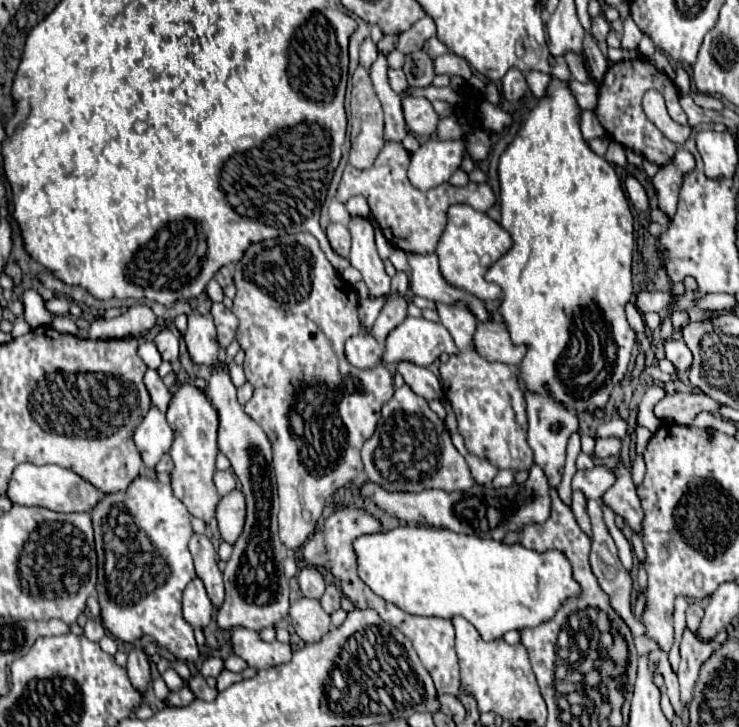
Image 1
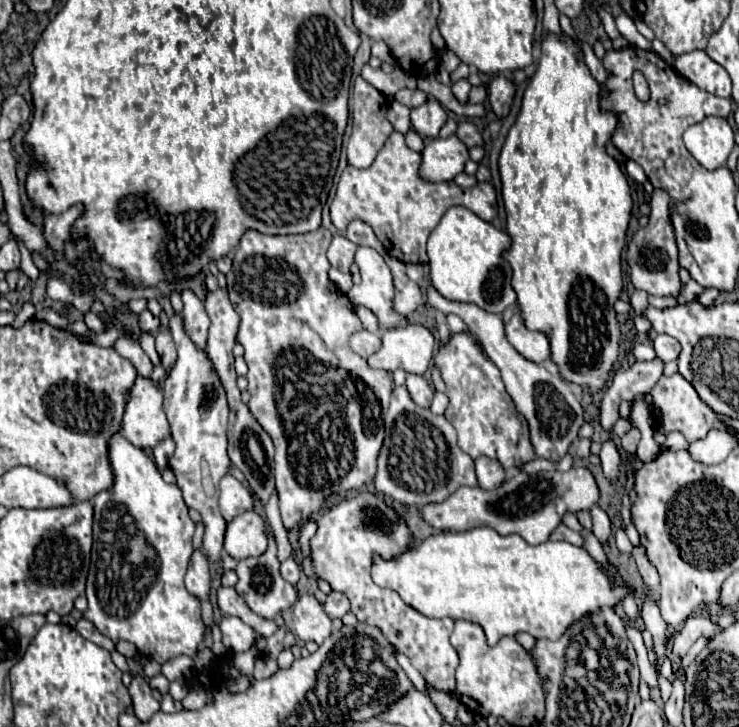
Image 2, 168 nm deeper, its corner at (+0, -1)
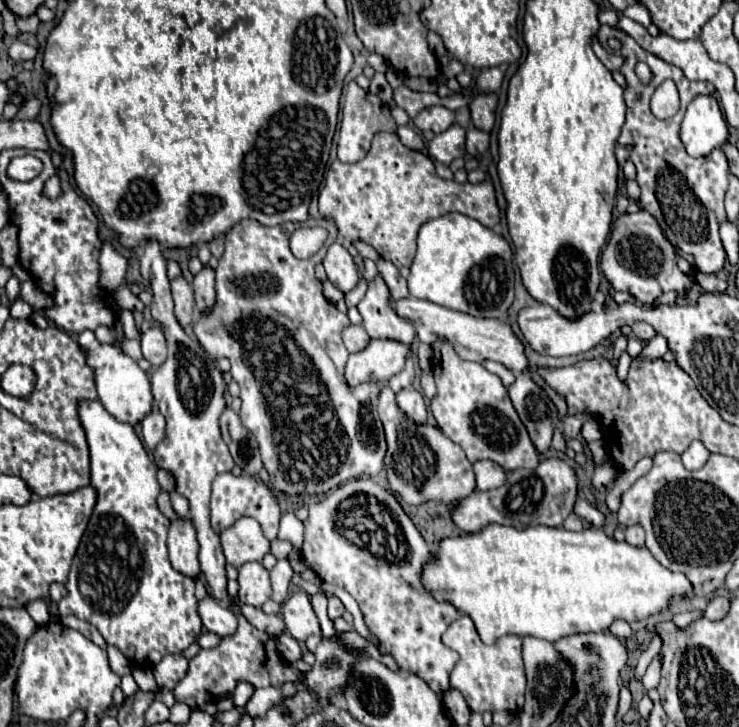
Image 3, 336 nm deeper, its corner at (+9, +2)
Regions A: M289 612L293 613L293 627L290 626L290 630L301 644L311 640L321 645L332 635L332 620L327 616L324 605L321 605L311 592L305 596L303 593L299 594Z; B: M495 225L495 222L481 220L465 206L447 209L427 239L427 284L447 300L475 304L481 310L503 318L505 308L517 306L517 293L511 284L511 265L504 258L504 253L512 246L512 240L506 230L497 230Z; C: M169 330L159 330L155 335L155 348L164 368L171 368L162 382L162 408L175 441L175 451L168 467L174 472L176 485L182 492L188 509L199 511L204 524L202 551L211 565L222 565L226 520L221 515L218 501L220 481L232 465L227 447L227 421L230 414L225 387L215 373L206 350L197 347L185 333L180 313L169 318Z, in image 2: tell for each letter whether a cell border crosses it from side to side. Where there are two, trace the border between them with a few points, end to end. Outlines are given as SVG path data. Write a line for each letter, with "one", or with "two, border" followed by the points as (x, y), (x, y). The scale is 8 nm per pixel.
A: one
B: one
C: two, border (169, 330), (177, 354), (171, 367)

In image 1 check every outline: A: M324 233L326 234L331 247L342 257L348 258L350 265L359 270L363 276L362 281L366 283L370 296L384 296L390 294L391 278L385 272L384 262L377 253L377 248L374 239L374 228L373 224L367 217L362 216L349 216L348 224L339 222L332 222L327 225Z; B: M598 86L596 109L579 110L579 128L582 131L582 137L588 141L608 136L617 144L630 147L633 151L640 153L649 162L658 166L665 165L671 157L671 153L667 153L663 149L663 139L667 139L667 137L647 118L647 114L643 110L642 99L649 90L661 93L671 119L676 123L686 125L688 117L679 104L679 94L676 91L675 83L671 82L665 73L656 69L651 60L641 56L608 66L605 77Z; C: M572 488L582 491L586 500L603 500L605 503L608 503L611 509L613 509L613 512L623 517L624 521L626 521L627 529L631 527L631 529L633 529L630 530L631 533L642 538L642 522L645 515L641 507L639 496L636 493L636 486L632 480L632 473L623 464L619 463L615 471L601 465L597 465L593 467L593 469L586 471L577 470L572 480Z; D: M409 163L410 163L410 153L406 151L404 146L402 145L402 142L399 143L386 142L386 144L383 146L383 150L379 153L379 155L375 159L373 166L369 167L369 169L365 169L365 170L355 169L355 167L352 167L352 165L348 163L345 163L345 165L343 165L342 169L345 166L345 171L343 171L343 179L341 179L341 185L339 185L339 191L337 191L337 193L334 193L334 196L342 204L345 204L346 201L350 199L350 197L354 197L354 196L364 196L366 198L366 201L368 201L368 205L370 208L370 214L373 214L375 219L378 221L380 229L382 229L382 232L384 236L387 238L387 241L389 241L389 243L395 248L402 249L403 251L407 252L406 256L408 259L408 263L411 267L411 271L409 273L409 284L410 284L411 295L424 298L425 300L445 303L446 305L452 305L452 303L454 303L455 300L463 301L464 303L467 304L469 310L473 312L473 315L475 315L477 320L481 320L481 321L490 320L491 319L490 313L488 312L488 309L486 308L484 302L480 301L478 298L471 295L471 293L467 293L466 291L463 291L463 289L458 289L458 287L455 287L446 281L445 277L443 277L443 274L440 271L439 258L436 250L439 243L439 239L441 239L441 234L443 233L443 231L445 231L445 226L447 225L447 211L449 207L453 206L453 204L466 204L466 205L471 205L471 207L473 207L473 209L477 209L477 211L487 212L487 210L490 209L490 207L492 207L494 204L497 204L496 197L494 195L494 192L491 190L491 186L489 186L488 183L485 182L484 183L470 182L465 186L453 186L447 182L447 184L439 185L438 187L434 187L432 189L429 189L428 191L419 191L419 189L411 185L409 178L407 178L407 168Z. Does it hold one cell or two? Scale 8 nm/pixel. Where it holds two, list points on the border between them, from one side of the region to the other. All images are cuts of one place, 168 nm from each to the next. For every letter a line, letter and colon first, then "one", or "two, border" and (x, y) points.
A: two, border (347, 225), (351, 239), (348, 257)
B: two, border (594, 109), (597, 119), (608, 135)
C: two, border (614, 471), (613, 483), (602, 495), (602, 499)
D: two, border (407, 252), (421, 253), (435, 252)

